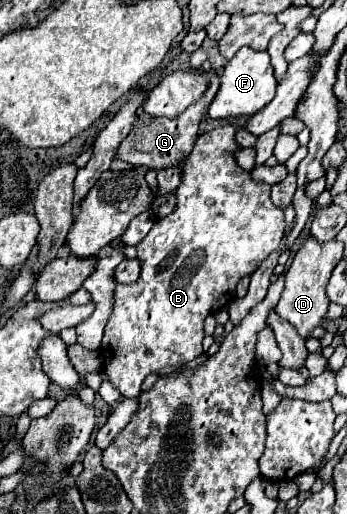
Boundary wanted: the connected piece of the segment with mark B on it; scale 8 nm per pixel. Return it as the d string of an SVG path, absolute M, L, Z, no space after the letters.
M221 124L205 134L201 134L195 142L195 148L193 152L185 158L183 166L181 166L181 184L179 188L175 190L175 198L177 198L177 204L175 204L175 210L165 216L165 218L155 218L155 224L153 228L149 230L149 234L143 238L143 242L137 246L137 258L141 262L141 276L135 284L120 285L117 284L114 291L115 308L113 308L113 314L111 314L111 320L107 322L105 326L105 336L103 336L103 346L101 346L101 356L103 356L103 374L107 376L107 380L121 392L123 398L135 398L141 394L141 384L143 380L149 376L149 374L157 374L159 370L163 370L165 366L179 366L179 364L185 364L193 358L197 358L203 348L201 348L201 340L203 340L203 320L205 316L215 310L219 304L225 306L229 304L233 298L235 298L235 286L237 282L243 278L243 276L251 276L261 264L263 260L267 260L267 256L271 252L279 252L279 246L281 246L281 238L283 238L283 232L285 232L285 220L283 220L283 210L279 206L275 206L271 202L271 186L265 184L265 182L259 182L259 180L253 180L251 172L243 170L239 164L237 164L237 150L241 150L241 146L237 144L235 140L235 134L241 130L241 126L237 124Z

